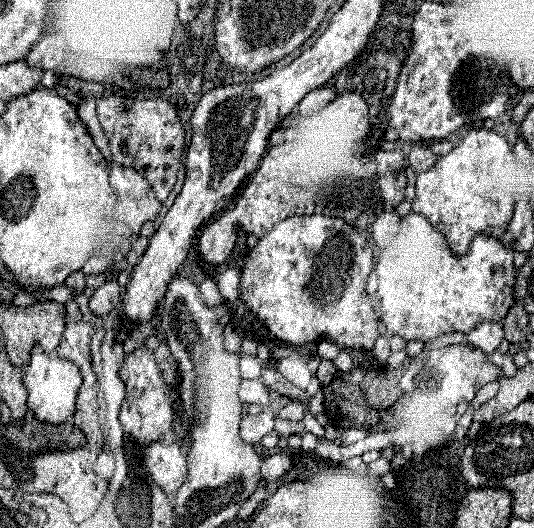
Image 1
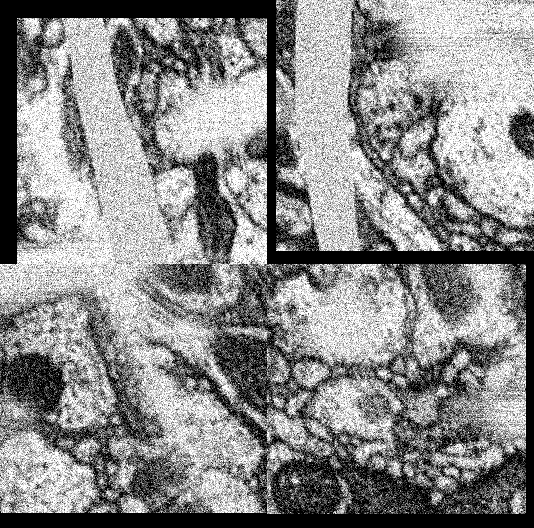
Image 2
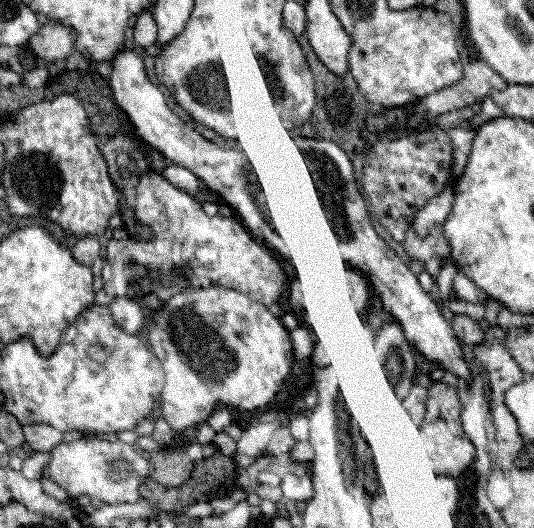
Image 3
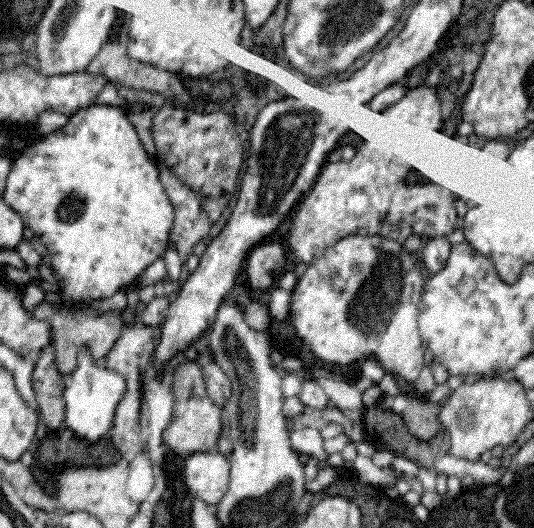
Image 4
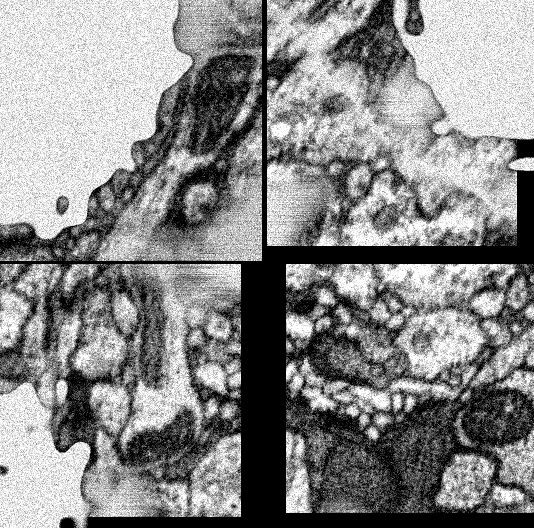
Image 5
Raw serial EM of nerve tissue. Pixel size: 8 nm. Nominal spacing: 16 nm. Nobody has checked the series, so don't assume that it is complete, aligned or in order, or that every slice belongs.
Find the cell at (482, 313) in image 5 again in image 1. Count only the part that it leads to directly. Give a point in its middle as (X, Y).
(489, 335)

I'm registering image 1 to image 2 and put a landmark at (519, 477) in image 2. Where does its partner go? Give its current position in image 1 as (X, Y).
(306, 472)

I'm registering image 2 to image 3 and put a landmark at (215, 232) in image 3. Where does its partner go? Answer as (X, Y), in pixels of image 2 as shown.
(197, 406)

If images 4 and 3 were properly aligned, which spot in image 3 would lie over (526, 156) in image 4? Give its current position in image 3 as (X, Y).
(55, 256)

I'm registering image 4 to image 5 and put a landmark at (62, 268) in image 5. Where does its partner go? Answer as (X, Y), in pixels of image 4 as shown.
(154, 342)

